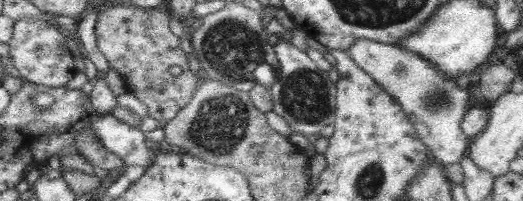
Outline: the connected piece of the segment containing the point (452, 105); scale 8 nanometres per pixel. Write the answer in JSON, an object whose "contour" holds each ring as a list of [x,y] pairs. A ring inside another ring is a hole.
{"contour":[[[360,38],[348,52],[360,68],[399,101],[404,113],[415,123],[416,130],[424,144],[427,144],[432,158],[442,164],[461,162],[468,154],[473,139],[464,132],[462,123],[466,113],[472,108],[472,94],[468,95],[468,89],[460,88],[454,79],[420,53],[398,45]]]}

